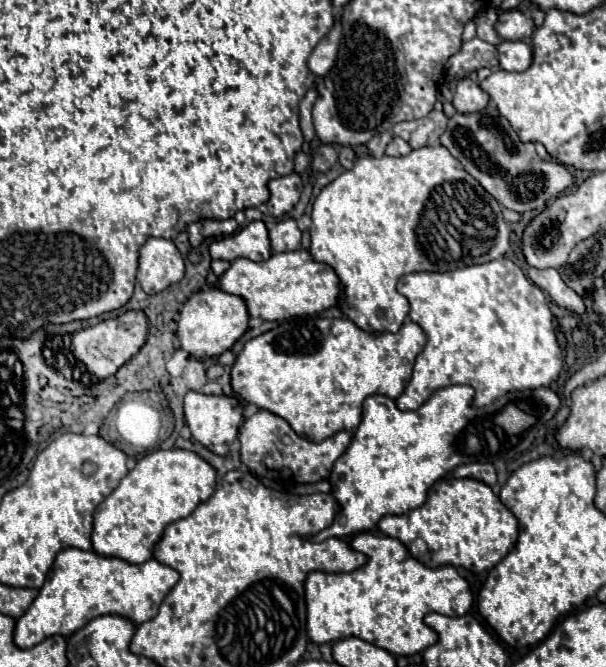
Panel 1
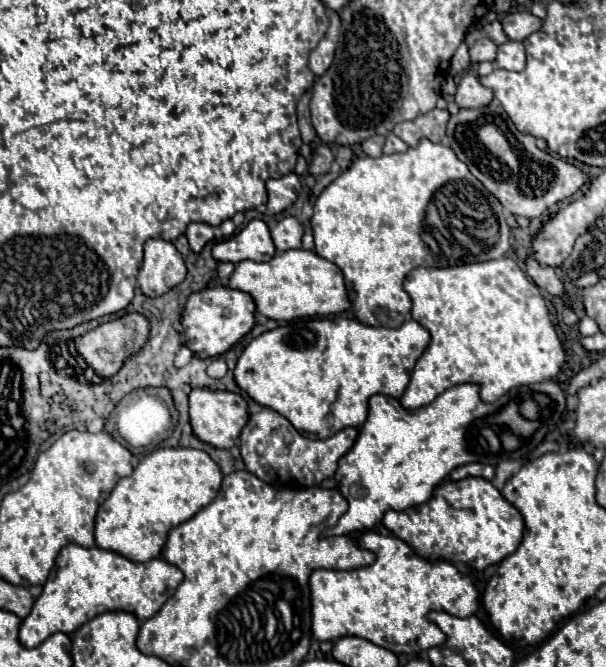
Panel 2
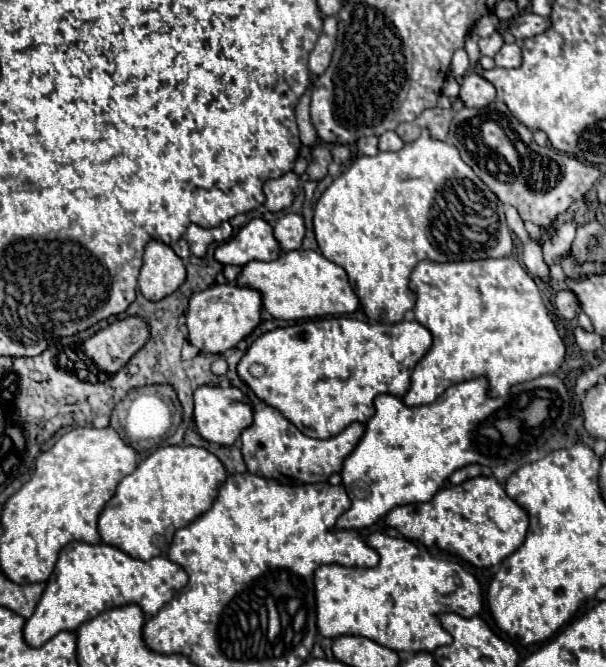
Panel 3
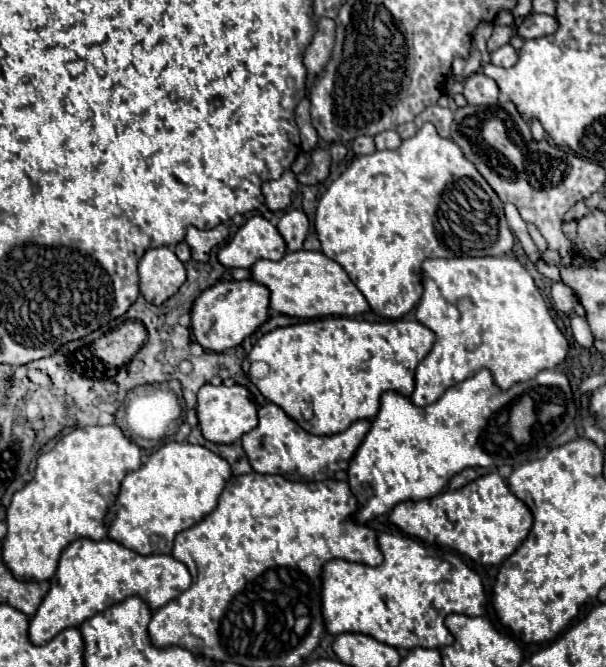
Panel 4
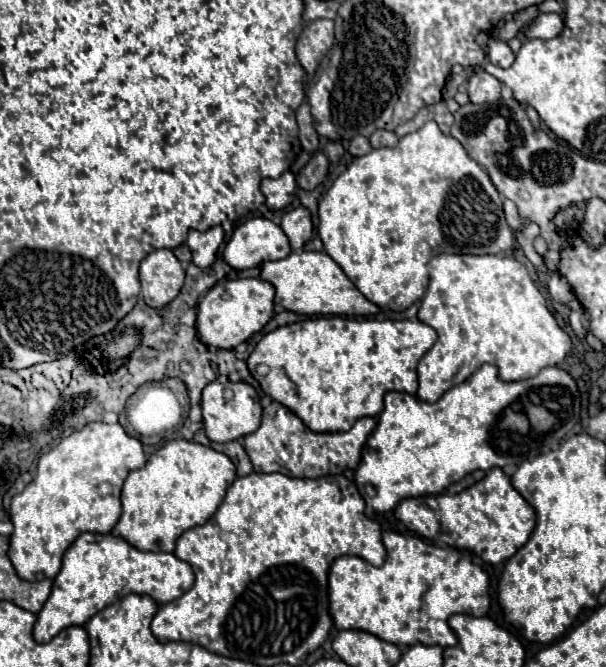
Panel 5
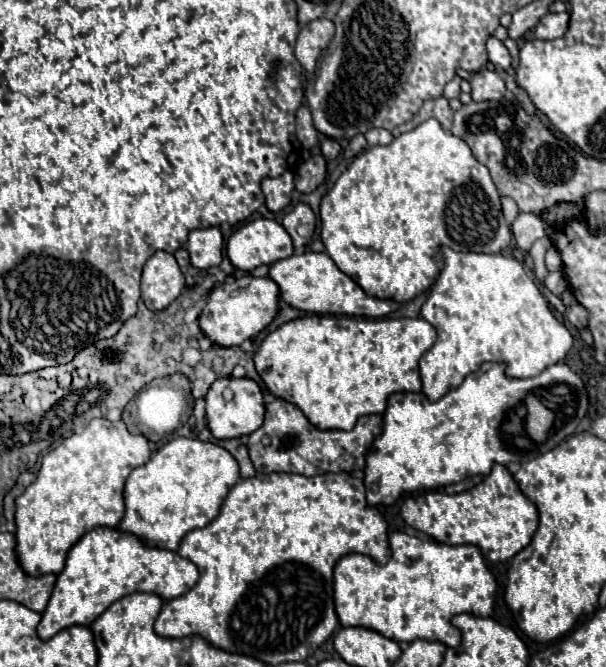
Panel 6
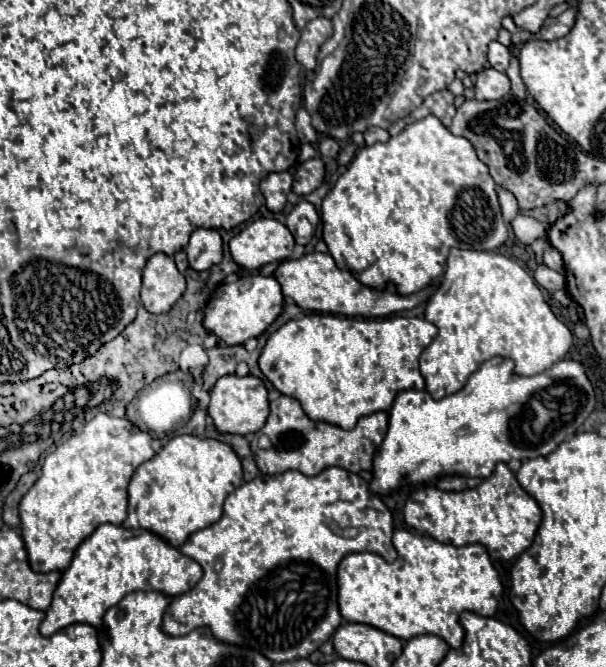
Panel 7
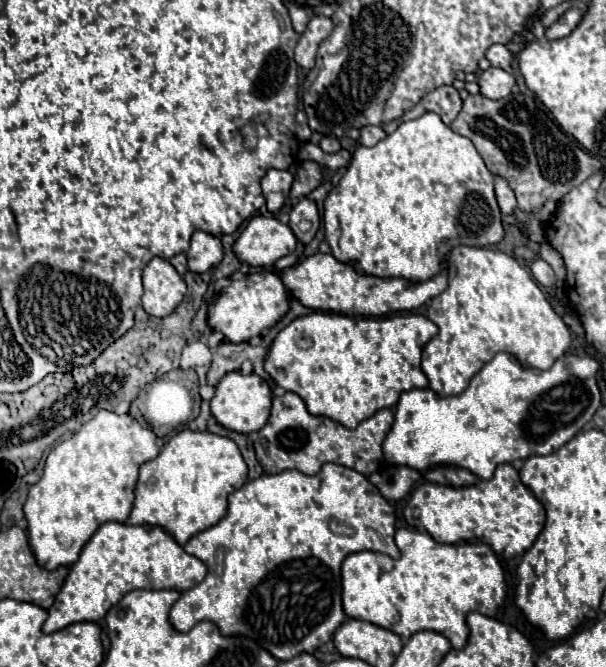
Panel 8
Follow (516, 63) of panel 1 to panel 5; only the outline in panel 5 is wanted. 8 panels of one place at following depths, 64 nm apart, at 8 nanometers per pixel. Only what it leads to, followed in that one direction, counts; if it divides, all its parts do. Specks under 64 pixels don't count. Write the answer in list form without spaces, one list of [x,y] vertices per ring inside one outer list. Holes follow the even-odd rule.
[[[490,36],[490,40],[488,40],[488,60],[490,60],[492,64],[496,64],[496,66],[508,68],[508,66],[512,66],[512,62],[514,62],[514,54],[512,54],[512,50],[508,48],[506,42],[502,42],[502,40],[492,40],[492,36]]]

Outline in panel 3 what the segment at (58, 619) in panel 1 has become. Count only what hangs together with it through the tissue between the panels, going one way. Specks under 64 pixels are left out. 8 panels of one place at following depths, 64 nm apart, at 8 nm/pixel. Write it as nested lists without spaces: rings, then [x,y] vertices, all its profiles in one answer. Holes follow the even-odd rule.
[[[70,542],[62,548],[60,558],[54,568],[54,576],[36,606],[36,612],[26,620],[24,640],[28,646],[42,646],[52,636],[62,630],[74,632],[86,620],[98,616],[100,612],[124,604],[140,604],[146,616],[154,616],[184,584],[188,584],[188,574],[180,564],[172,564],[166,556],[156,556],[150,560],[138,560],[124,550],[108,544],[88,544]]]

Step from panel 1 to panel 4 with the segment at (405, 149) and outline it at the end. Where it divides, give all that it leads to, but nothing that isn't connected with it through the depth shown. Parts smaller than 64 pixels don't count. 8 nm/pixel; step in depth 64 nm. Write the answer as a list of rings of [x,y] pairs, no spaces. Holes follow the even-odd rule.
[[[380,132],[374,136],[376,142],[376,150],[396,150],[400,146],[400,136],[396,132]]]

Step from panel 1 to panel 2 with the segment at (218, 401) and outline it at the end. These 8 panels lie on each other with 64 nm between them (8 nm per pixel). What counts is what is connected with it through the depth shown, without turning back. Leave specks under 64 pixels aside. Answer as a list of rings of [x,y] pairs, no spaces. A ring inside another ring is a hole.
[[[196,388],[190,392],[190,424],[194,434],[206,444],[216,448],[232,448],[244,424],[248,424],[248,418],[248,402],[238,392],[210,388]]]

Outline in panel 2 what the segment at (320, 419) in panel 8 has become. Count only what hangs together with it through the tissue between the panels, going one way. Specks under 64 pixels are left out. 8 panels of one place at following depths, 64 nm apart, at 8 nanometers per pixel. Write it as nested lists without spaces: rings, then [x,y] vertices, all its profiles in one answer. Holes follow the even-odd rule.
[[[262,408],[252,414],[240,434],[240,452],[246,470],[256,474],[260,480],[276,484],[278,488],[308,488],[322,484],[324,478],[334,476],[336,464],[348,448],[356,442],[358,428],[344,428],[326,440],[310,440],[302,436],[284,416],[270,408]]]

